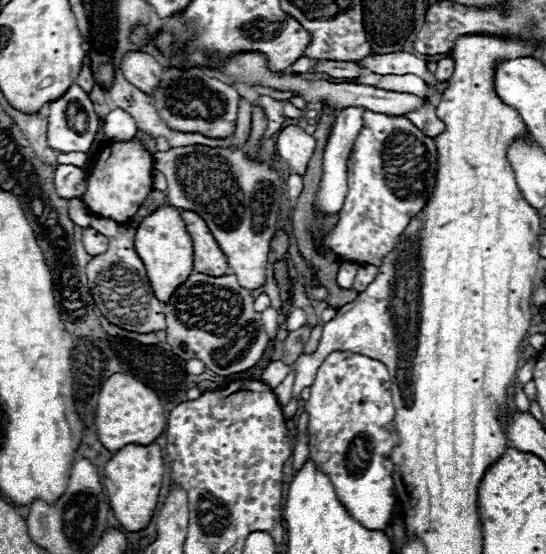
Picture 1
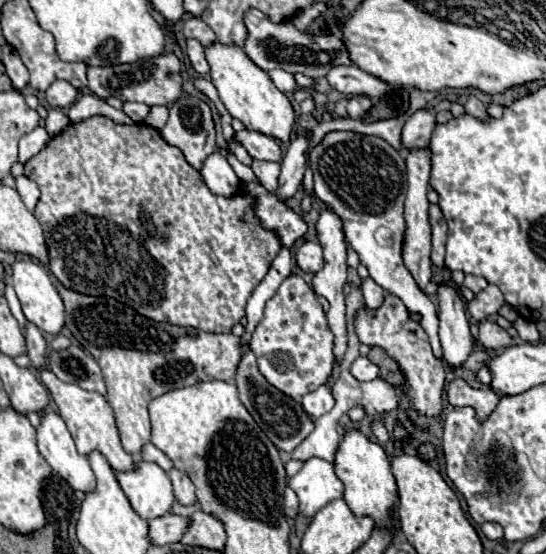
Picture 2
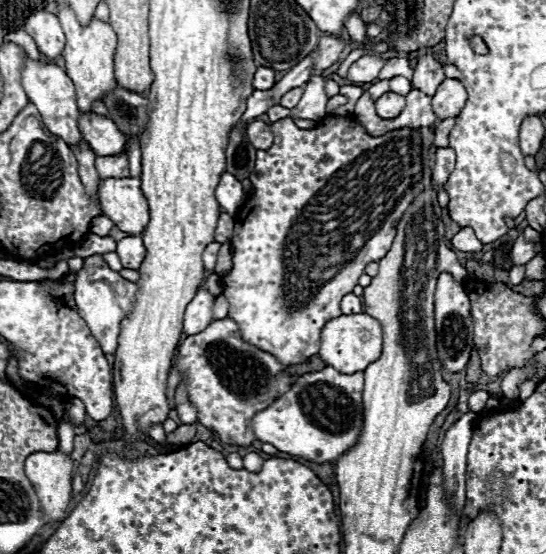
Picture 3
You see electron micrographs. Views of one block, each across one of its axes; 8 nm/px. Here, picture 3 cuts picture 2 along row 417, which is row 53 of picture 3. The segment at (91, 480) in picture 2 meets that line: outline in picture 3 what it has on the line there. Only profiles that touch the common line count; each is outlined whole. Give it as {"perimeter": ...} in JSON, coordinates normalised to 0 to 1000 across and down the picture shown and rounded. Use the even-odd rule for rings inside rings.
{"perimeter":[[[66,18],[48,32],[44,54],[66,72],[66,83],[81,97],[81,105],[99,108],[103,101],[114,97],[121,69],[117,69],[117,58],[110,51],[103,25]]]}

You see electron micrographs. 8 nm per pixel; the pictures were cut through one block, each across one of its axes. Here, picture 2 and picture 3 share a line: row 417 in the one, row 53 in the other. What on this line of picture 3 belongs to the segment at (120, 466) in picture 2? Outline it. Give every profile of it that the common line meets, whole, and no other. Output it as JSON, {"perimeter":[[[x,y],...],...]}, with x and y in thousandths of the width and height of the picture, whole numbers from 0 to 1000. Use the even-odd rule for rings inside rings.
{"perimeter":[[[106,7],[103,22],[117,61],[121,79],[114,90],[114,105],[121,112],[121,134],[136,148],[139,159],[139,184],[150,202],[168,202],[168,184],[183,181],[198,162],[212,155],[209,144],[209,90],[212,90],[212,61],[201,51],[198,40],[187,40],[179,32],[168,32],[161,47],[143,43],[132,14],[125,7]]]}

